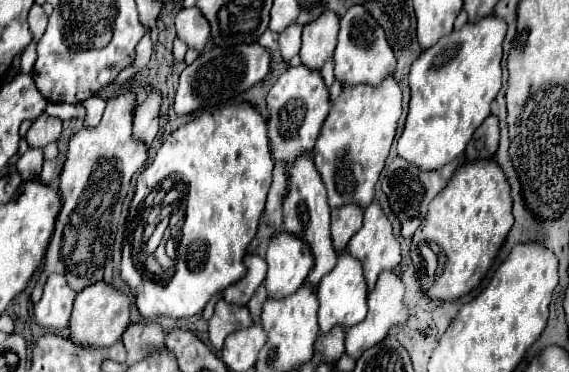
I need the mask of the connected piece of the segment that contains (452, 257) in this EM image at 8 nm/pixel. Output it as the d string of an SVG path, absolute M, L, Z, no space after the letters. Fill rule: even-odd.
M488 158L460 166L448 186L430 202L428 214L412 238L414 248L410 254L422 292L432 300L454 300L476 288L492 266L512 224L510 184L500 164L494 158ZM422 244L434 248L438 252L438 260L442 260L442 268L436 270L432 280L430 274L426 274L426 260L420 254Z

